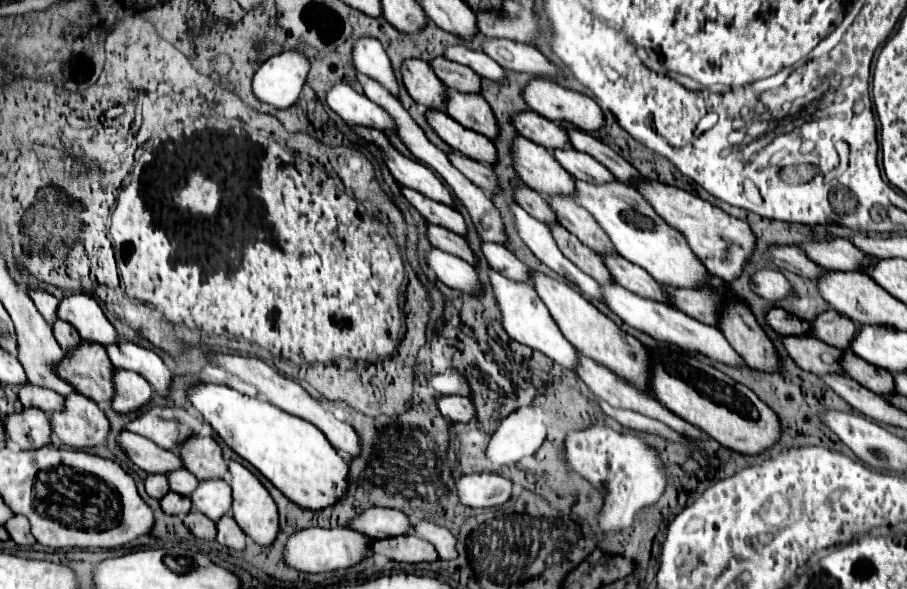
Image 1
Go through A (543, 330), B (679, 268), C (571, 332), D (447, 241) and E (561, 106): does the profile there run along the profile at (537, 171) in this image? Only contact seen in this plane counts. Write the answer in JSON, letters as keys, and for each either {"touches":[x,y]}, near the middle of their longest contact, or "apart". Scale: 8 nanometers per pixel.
{"A":"apart","B":{"touches":[573,186]},"C":"apart","D":"apart","E":"apart"}

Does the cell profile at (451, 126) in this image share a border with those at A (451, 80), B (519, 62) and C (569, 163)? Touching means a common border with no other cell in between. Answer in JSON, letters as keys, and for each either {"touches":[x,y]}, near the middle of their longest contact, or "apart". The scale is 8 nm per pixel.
{"A":"apart","B":"apart","C":"apart"}

